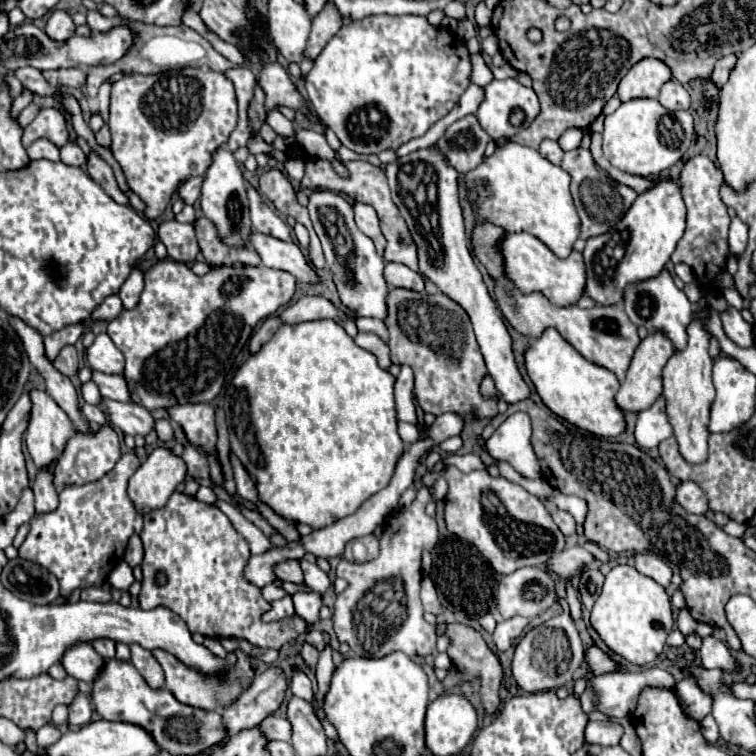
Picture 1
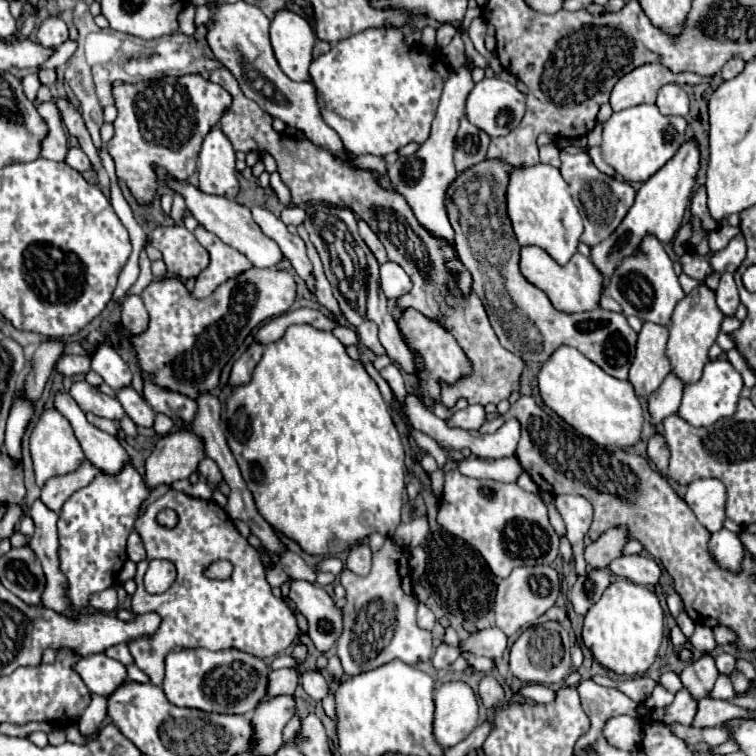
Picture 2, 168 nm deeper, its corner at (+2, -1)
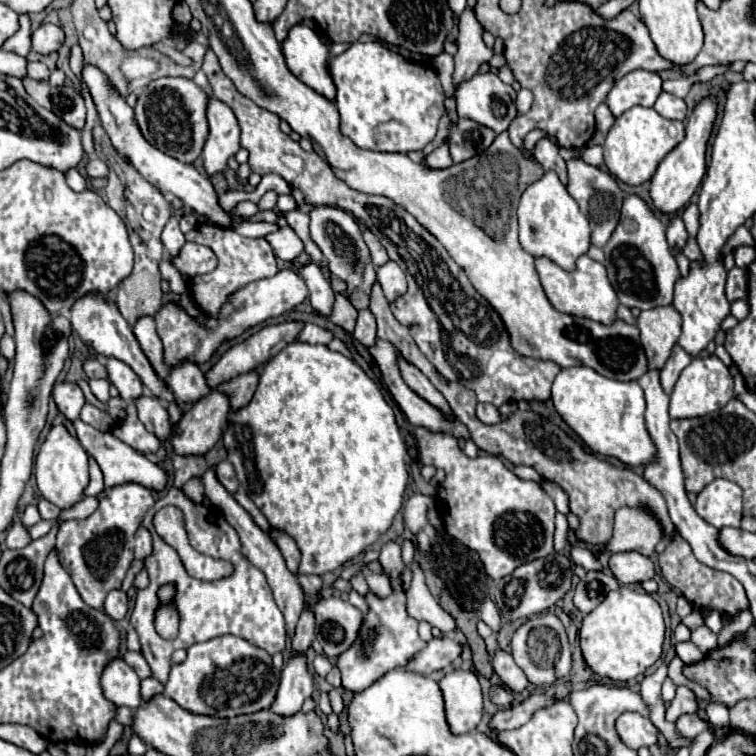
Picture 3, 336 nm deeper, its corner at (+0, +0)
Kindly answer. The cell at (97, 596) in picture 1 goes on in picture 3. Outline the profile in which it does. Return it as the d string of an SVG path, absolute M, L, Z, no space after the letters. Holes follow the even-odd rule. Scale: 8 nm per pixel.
M122 589L110 591L108 597L106 597L106 601L104 601L104 611L114 621L124 619L126 613L128 613L128 597L126 597L126 593Z

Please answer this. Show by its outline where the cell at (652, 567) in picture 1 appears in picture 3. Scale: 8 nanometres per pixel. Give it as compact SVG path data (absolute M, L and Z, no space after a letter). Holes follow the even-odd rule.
M636 551L628 553L614 553L610 557L610 571L614 577L624 585L638 585L642 581L648 581L656 575L654 563L650 557L642 557Z

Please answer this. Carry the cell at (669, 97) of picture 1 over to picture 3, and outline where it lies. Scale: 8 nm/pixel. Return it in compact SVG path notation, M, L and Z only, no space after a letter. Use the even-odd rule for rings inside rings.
M666 91L660 93L658 101L654 103L654 109L656 109L662 117L666 117L666 119L684 121L686 115L688 115L688 109L686 109L684 99L680 99L680 97L672 95L672 93L666 93Z

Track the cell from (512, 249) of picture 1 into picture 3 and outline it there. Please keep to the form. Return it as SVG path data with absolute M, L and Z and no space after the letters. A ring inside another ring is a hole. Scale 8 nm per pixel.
M582 255L576 261L576 269L574 271L566 271L562 267L558 267L554 261L550 261L548 257L536 257L534 259L536 271L540 275L540 283L550 299L550 303L568 315L578 315L578 317L586 317L586 319L594 319L600 323L612 323L616 319L616 307L618 307L618 297L606 277L606 269L602 263L590 259L588 255Z

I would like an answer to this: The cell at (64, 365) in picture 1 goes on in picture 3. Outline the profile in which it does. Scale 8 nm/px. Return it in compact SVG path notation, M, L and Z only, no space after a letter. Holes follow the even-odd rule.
M86 359L86 361L84 361L84 373L86 373L90 379L94 379L94 377L106 379L106 377L108 377L104 365L102 365L100 361L96 361L96 359Z

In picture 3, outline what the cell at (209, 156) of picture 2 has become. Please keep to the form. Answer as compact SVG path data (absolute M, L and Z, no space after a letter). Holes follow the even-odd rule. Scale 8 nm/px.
M218 99L208 103L210 135L206 139L202 159L206 175L212 177L228 167L228 159L240 149L240 127L230 107Z

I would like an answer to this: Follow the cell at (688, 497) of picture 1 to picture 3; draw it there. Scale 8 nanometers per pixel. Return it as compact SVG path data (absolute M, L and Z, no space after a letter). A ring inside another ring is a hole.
M728 479L710 481L698 493L696 513L716 529L740 527L742 489Z

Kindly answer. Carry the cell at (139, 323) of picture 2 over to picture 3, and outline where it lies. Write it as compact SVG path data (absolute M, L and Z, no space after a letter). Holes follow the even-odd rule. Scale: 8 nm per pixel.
M142 315L138 317L138 321L134 323L132 327L142 351L146 353L146 357L150 359L152 367L156 369L156 373L162 377L162 379L168 379L168 367L162 363L162 341L156 333L156 327L154 327L154 319L150 315Z

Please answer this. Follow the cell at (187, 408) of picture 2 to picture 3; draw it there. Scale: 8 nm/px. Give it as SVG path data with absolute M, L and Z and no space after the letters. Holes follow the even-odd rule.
M86 295L82 299L78 299L70 311L70 321L72 321L72 327L74 331L80 335L80 339L88 345L94 347L94 351L98 351L100 355L112 355L120 361L124 361L126 365L132 367L132 371L140 377L142 385L146 387L146 393L162 399L162 401L176 401L170 385L158 377L158 373L154 371L154 367L150 365L148 357L142 353L142 347L138 345L134 333L132 333L132 327L128 325L128 321L120 315L118 307L114 303L108 303L104 297L100 295Z

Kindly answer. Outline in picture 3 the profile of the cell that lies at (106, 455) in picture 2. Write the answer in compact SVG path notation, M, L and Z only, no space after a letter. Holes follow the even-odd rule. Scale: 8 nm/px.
M76 419L74 421L74 431L76 431L76 437L78 441L82 443L82 447L86 449L88 455L92 455L96 459L96 463L100 465L102 473L104 473L104 483L106 487L114 487L114 485L122 485L122 483L140 483L148 489L154 489L154 491L160 491L166 487L168 483L168 475L166 471L162 471L156 463L152 463L146 455L138 453L136 449L132 449L130 445L126 445L124 441L118 441L118 437L114 437L112 433L104 433L104 431L98 431L94 429L92 425L86 425L84 421Z

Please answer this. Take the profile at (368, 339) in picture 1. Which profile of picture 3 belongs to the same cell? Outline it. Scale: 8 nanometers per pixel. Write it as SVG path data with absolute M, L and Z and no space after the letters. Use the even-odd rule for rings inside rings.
M306 323L306 327L302 329L302 333L298 335L298 339L300 341L306 341L306 343L330 343L332 339L334 339L334 335L332 335L332 331L328 331L328 329L324 329L324 327L318 327L318 325L314 325L314 323Z

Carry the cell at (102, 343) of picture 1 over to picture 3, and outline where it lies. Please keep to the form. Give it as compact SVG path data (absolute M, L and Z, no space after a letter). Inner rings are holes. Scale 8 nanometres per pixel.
M108 357L106 371L108 371L110 383L120 391L120 397L124 401L134 401L136 397L140 397L144 393L142 381L138 381L138 375L124 361Z

